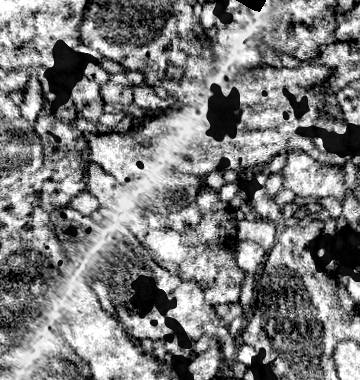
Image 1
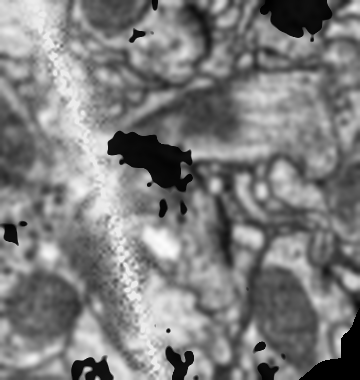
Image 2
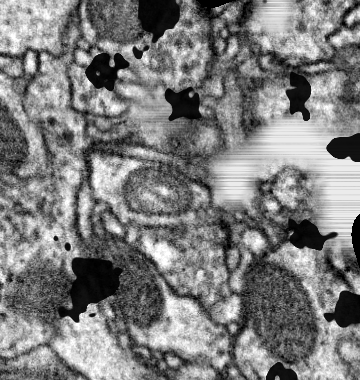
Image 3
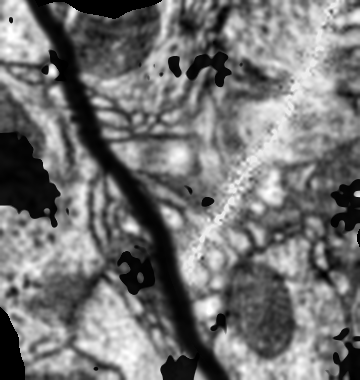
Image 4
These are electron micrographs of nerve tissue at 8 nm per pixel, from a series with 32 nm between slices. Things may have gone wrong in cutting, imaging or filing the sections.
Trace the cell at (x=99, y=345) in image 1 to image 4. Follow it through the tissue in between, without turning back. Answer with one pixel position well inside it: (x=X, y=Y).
(x=110, y=332)

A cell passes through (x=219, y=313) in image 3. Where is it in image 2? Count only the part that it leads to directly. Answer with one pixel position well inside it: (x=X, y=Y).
(x=229, y=316)

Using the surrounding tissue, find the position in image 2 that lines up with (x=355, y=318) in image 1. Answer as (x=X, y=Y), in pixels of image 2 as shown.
(x=348, y=305)

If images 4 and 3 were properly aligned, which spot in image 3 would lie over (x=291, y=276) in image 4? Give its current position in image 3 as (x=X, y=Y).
(x=309, y=276)

